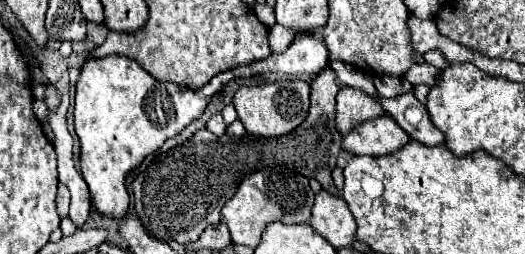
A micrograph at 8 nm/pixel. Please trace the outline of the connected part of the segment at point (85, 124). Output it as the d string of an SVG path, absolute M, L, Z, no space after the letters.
M297 34L283 54L269 54L267 60L235 66L231 70L219 72L199 90L181 88L177 84L165 84L155 80L145 68L135 60L125 56L105 56L87 60L81 76L77 80L75 96L75 134L81 142L81 176L89 186L93 208L111 218L123 218L129 208L129 192L125 188L125 178L133 172L145 156L159 150L161 144L177 136L185 126L197 120L213 94L217 94L229 80L241 76L253 76L261 70L273 70L283 74L319 74L329 66L329 50L321 38L311 34Z

